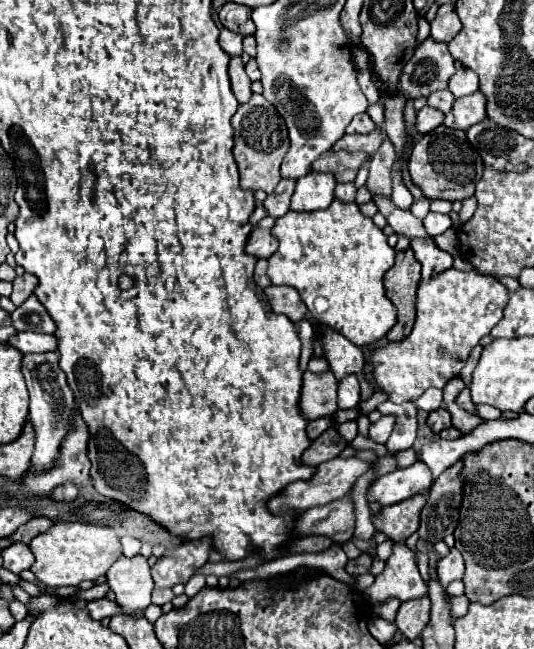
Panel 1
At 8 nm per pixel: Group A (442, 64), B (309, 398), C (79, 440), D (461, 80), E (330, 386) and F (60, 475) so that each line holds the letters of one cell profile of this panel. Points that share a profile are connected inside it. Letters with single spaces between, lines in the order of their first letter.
A
B E
C F
D

